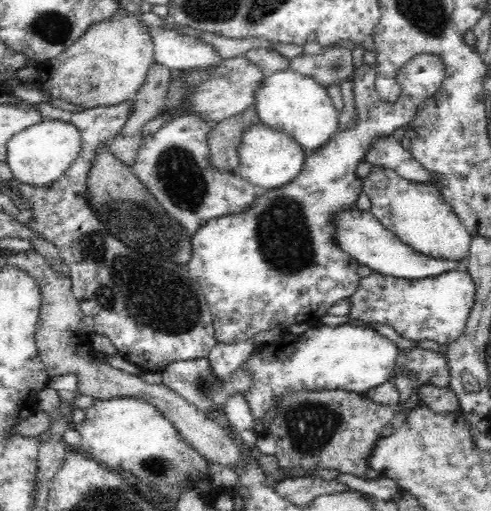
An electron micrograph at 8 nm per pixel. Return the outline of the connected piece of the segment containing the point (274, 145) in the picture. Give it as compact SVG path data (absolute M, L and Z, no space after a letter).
M263 124L252 125L240 140L238 175L259 188L274 189L286 185L300 173L306 153L292 136Z

